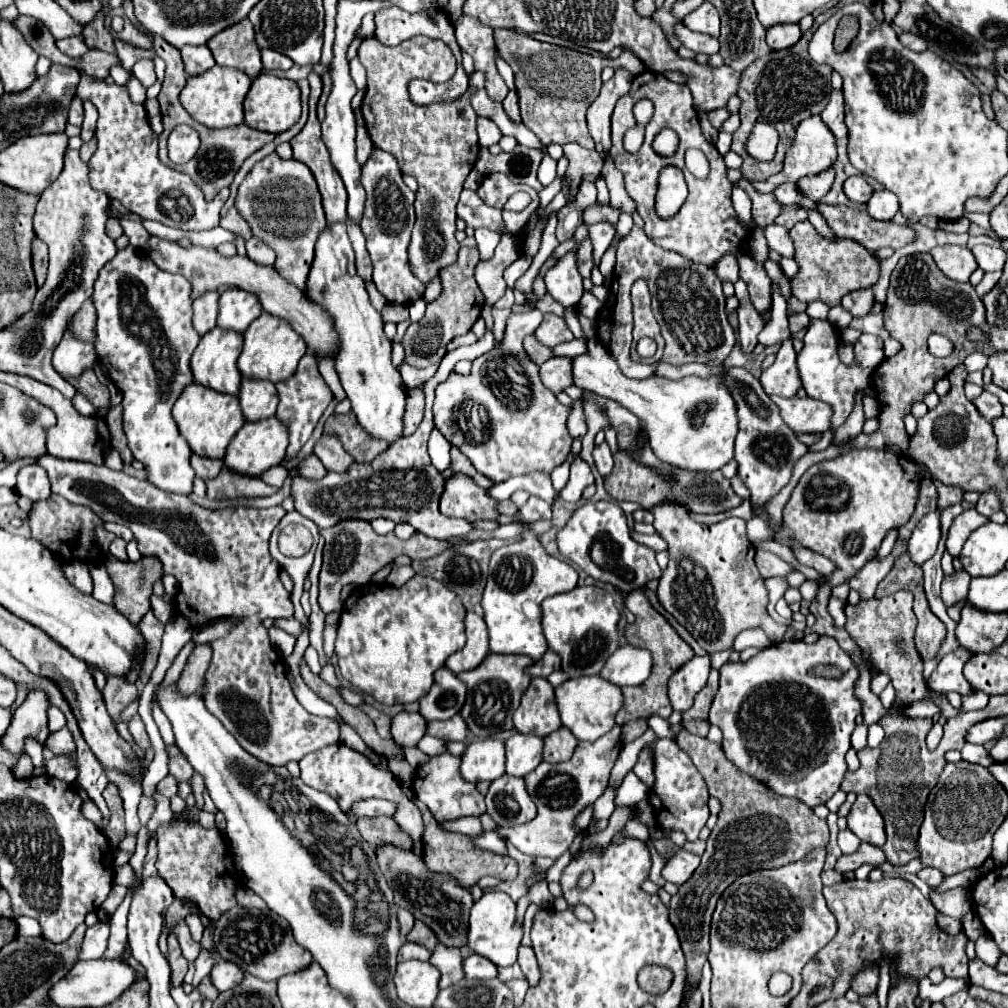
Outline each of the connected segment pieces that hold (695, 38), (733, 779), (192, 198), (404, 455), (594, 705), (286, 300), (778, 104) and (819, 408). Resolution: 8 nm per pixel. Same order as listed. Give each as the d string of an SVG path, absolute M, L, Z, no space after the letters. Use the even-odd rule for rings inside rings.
M678 23L676 27L674 27L674 35L678 37L678 41L684 45L684 47L688 47L688 49L692 49L694 53L706 53L706 55L714 55L714 53L718 53L718 39L714 39L714 37L710 37L710 35L702 35L702 33L694 33L694 31L690 31L684 23Z
M682 729L676 737L678 747L682 747L690 755L698 773L704 777L708 793L722 805L718 823L706 841L706 851L702 855L700 867L684 885L680 885L678 893L670 901L670 921L676 927L686 957L684 995L688 995L702 977L702 965L706 963L710 951L710 917L722 891L746 873L758 869L778 869L802 859L806 853L818 847L826 847L828 825L824 819L818 819L814 811L800 799L788 799L770 793L770 789L760 785L760 781L738 773L734 765L730 765L730 761L724 757L720 745L714 745L686 729Z
M82 73L82 83L78 83L78 97L82 101L92 101L98 109L98 149L88 161L90 183L94 189L118 199L126 209L142 219L160 221L168 227L184 231L206 231L218 227L224 201L218 197L206 201L190 177L166 167L158 159L158 135L154 135L148 125L144 105L132 103L124 87L86 73Z
M486 305L482 311L486 319L486 331L484 337L480 337L474 345L470 347L458 347L454 351L448 351L432 379L424 383L424 395L426 395L426 409L424 409L424 419L418 425L418 429L404 437L402 441L394 443L388 451L378 455L370 463L354 463L346 473L328 473L322 481L306 481L304 477L292 479L292 495L294 495L294 505L296 511L312 519L320 529L336 525L338 521L344 519L376 519L376 517L386 517L392 519L394 523L410 523L416 531L434 537L434 539L452 539L452 537L466 537L470 531L474 531L472 523L466 519L450 519L444 517L438 509L438 499L442 493L444 477L440 471L436 471L430 465L430 457L426 451L426 441L430 435L430 429L434 427L432 421L432 401L434 401L434 389L438 383L446 381L450 371L460 359L474 361L476 357L484 355L494 347L494 335L492 327L494 321L490 317L490 307ZM436 483L436 485L434 485Z
M598 675L578 677L568 679L560 687L556 687L556 705L562 725L568 727L578 741L596 741L614 725L614 715L622 705L622 693L620 687L602 681Z
M150 237L148 255L158 267L170 267L172 273L180 273L192 283L192 293L190 293L192 301L222 285L236 285L244 291L254 293L266 313L288 321L294 327L294 331L298 331L304 337L304 341L312 353L316 353L316 355L326 353L326 355L334 357L338 337L334 337L334 325L330 321L330 315L324 309L318 309L318 305L314 305L312 301L306 301L304 291L298 289L296 285L290 285L286 279L282 279L274 271L274 267L258 265L258 263L250 261L248 257L240 257L240 255L222 257L216 249L204 249L204 247L196 247L196 245L192 245L190 249L184 249L178 243L164 241L158 237Z
M822 13L812 29L808 29L806 33L802 33L802 39L790 47L790 49L782 49L782 51L770 51L766 57L760 57L758 61L754 61L740 77L740 85L738 85L738 97L742 99L742 107L740 107L740 119L742 125L736 129L736 133L732 135L732 151L738 153L742 157L742 177L748 181L764 181L774 173L782 171L782 161L784 161L784 153L786 149L792 145L794 141L794 131L798 127L798 123L810 115L818 115L824 107L826 101L830 101L830 75L832 71L828 69L828 65L818 65L810 59L808 55L808 43L816 31L816 27L828 19L830 13ZM758 121L766 121L772 123L778 133L780 133L780 155L774 157L772 161L756 161L754 157L748 155L746 151L746 141L750 137L752 127Z
M770 397L780 407L780 417L794 433L824 433L830 427L830 407L810 397Z

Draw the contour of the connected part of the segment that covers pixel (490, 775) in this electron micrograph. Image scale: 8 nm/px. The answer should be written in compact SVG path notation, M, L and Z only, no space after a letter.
M480 739L462 753L460 775L470 783L494 781L504 775L504 743L494 739Z

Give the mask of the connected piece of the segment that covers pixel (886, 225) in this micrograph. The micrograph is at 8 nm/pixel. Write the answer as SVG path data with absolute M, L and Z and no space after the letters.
M818 205L818 211L838 237L858 241L868 251L876 251L880 247L898 249L914 237L910 227L896 225L892 221L874 221L860 209L850 209L844 205Z

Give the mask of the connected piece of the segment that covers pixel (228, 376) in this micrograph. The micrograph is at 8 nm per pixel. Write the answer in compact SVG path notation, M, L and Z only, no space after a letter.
M212 329L210 333L206 333L200 341L200 345L196 347L192 359L190 359L190 369L192 369L192 377L194 383L202 385L202 387L210 387L218 393L228 393L228 395L238 395L240 389L240 381L242 375L236 367L236 359L240 355L242 349L242 335L240 333L230 333L226 329Z

